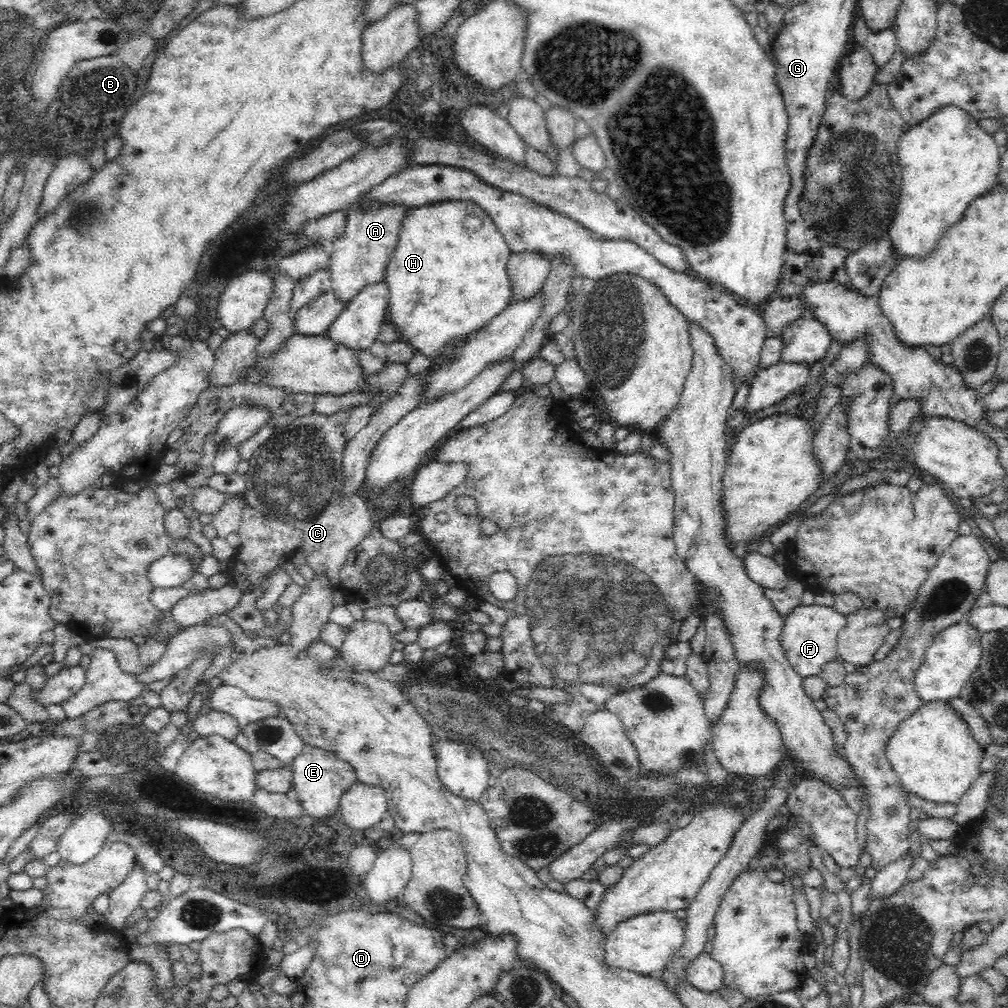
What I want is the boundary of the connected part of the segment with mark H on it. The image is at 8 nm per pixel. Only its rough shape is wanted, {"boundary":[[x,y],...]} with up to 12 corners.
{"boundary":[[469,200],[416,206],[387,312],[428,358],[510,303],[511,254]]}

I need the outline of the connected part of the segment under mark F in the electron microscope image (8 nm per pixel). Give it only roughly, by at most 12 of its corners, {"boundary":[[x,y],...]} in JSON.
{"boundary":[[798,605],[784,616],[780,647],[803,679],[836,661],[846,616]]}

